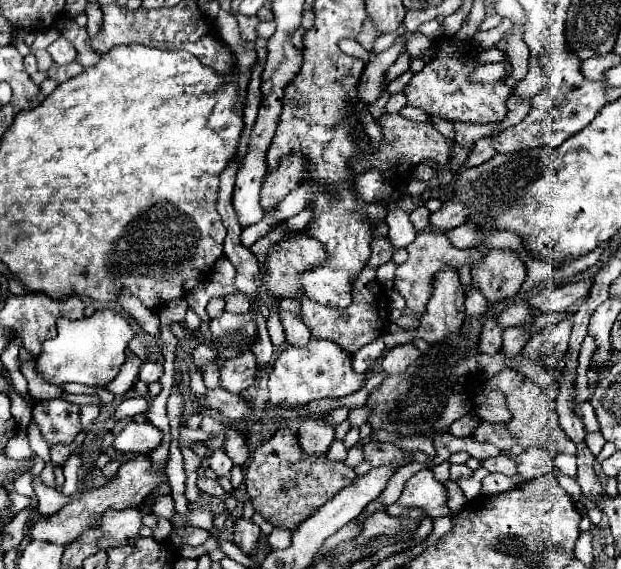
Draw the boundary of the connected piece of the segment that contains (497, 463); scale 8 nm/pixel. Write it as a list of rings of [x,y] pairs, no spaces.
[[[500,455],[500,457],[492,457],[492,459],[484,459],[484,461],[480,461],[480,467],[484,467],[486,471],[496,471],[496,473],[504,473],[504,475],[516,475],[518,471],[516,471],[516,463],[514,463],[514,459],[510,459],[510,457],[504,457],[504,455]]]

